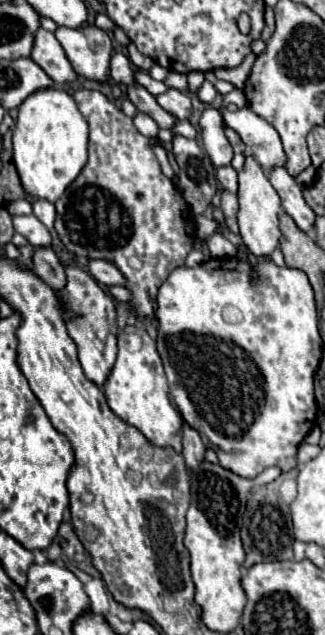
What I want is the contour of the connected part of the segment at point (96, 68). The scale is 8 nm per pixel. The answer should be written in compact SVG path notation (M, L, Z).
M59 27L55 31L57 41L65 49L75 71L91 81L109 83L109 61L113 53L111 37L99 27L79 27L67 29Z

